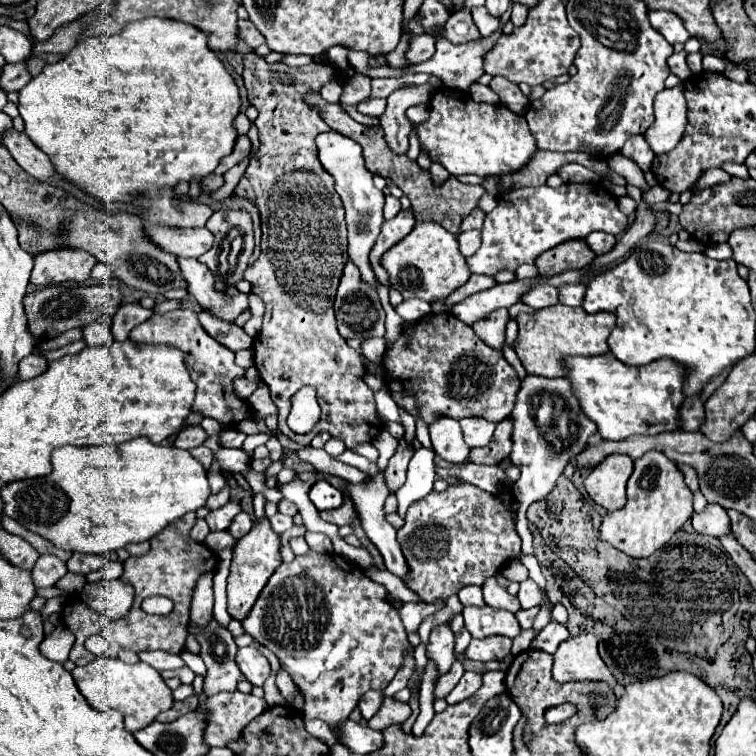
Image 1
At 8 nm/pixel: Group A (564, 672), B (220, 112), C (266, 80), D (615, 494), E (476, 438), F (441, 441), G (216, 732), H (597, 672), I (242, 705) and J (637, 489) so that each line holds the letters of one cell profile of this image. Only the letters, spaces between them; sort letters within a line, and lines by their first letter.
A H
B
C
D
E
F
G I
J

